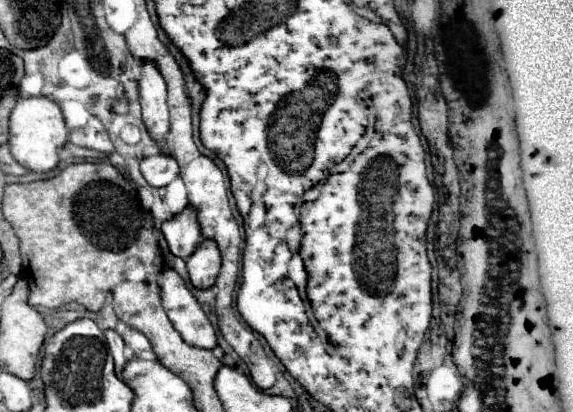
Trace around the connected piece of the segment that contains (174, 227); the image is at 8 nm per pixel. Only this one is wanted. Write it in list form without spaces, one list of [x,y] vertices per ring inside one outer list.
[[[187,205],[179,215],[165,221],[161,231],[169,243],[171,253],[187,259],[195,251],[195,247],[201,243],[201,227],[197,221],[197,209],[193,205]]]

